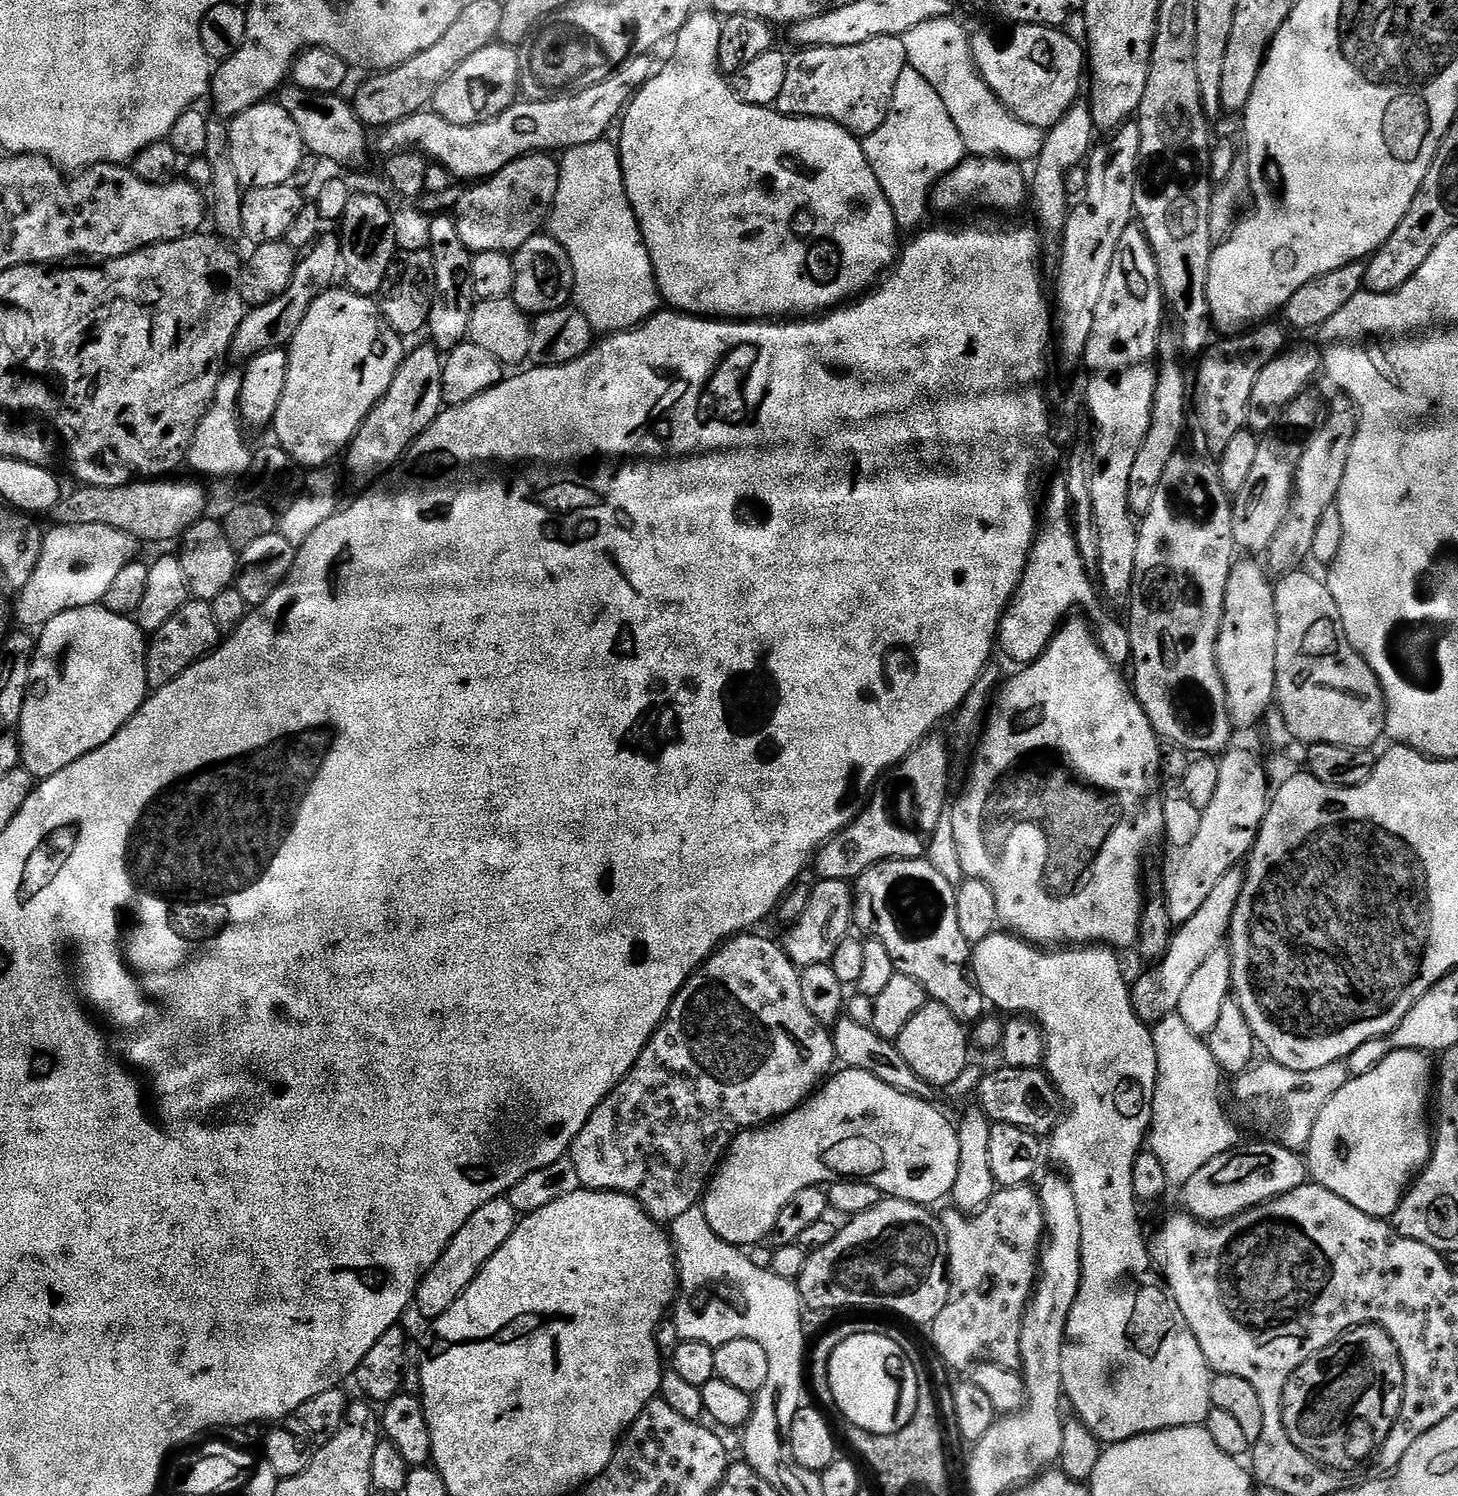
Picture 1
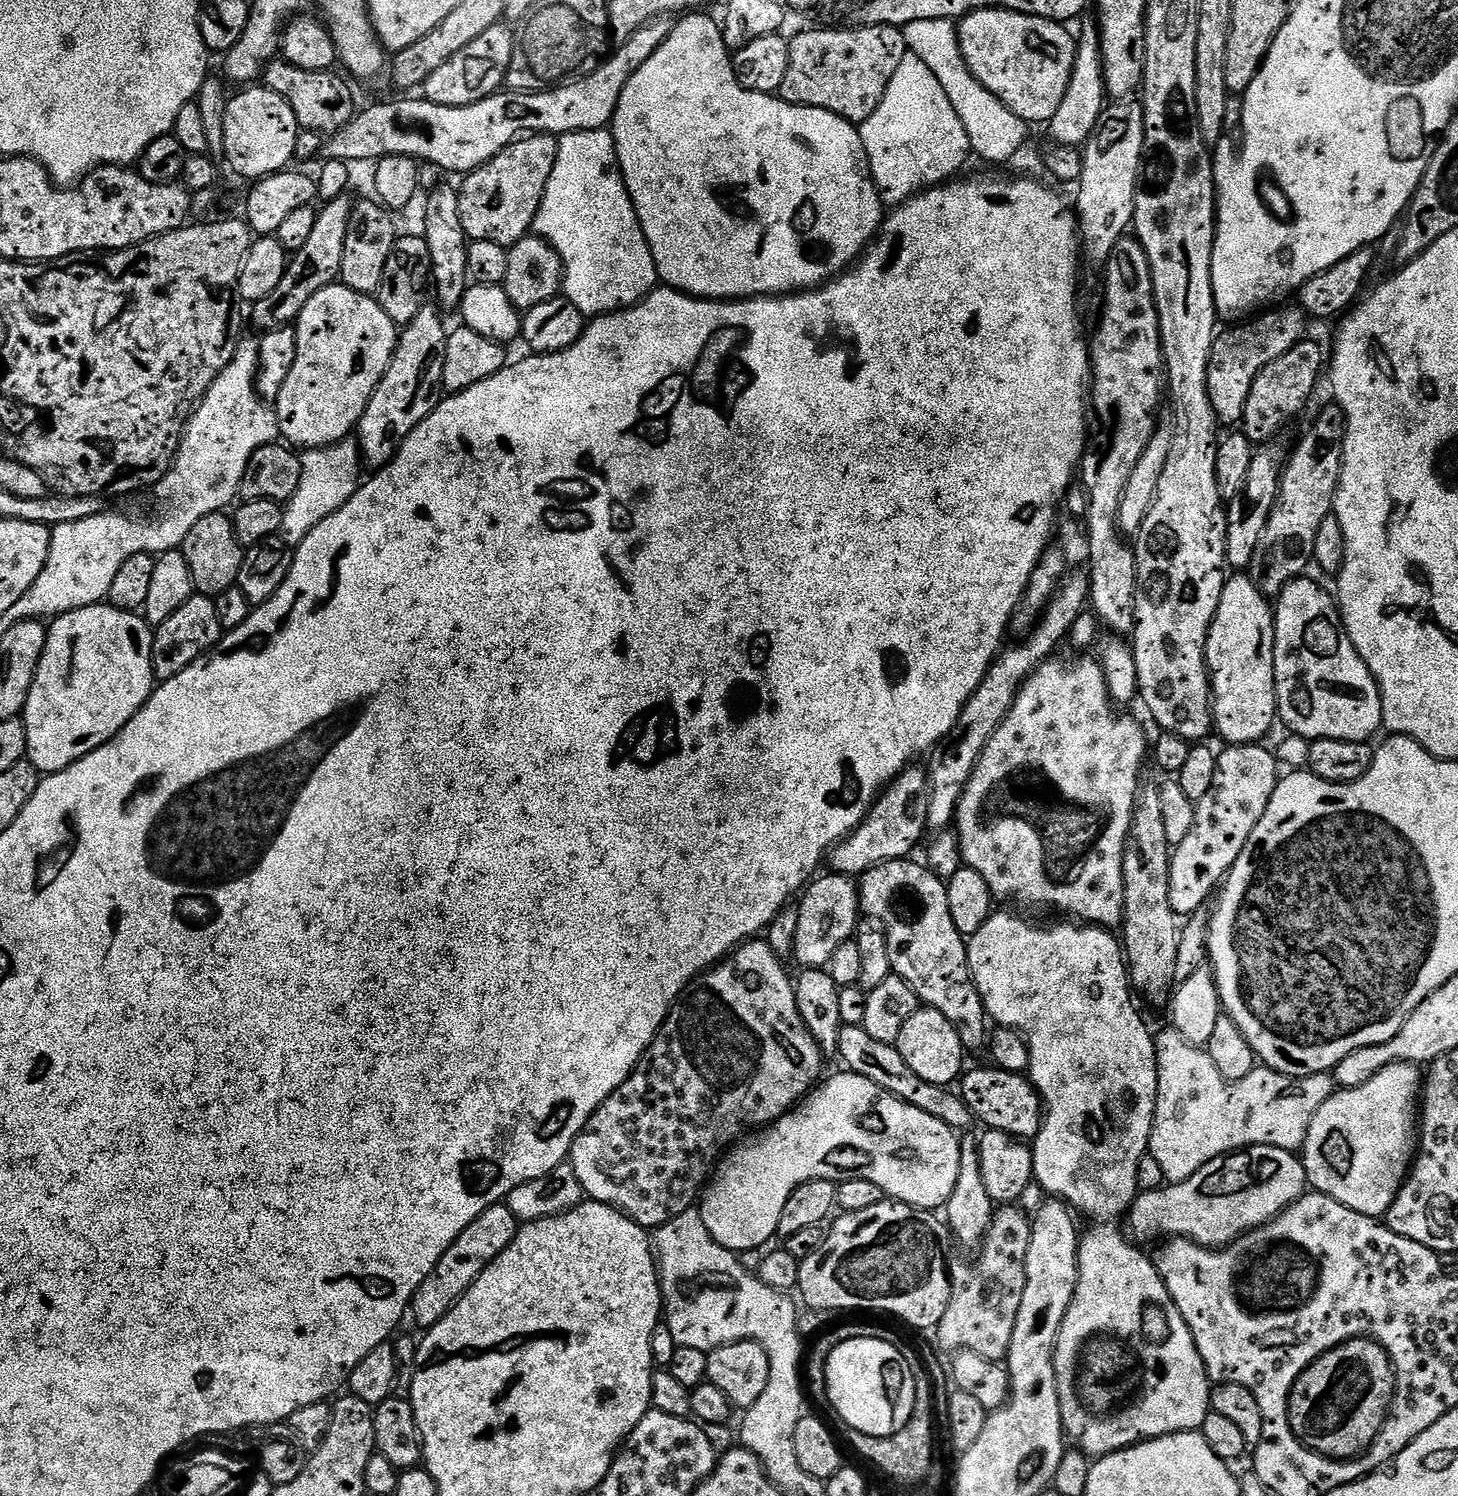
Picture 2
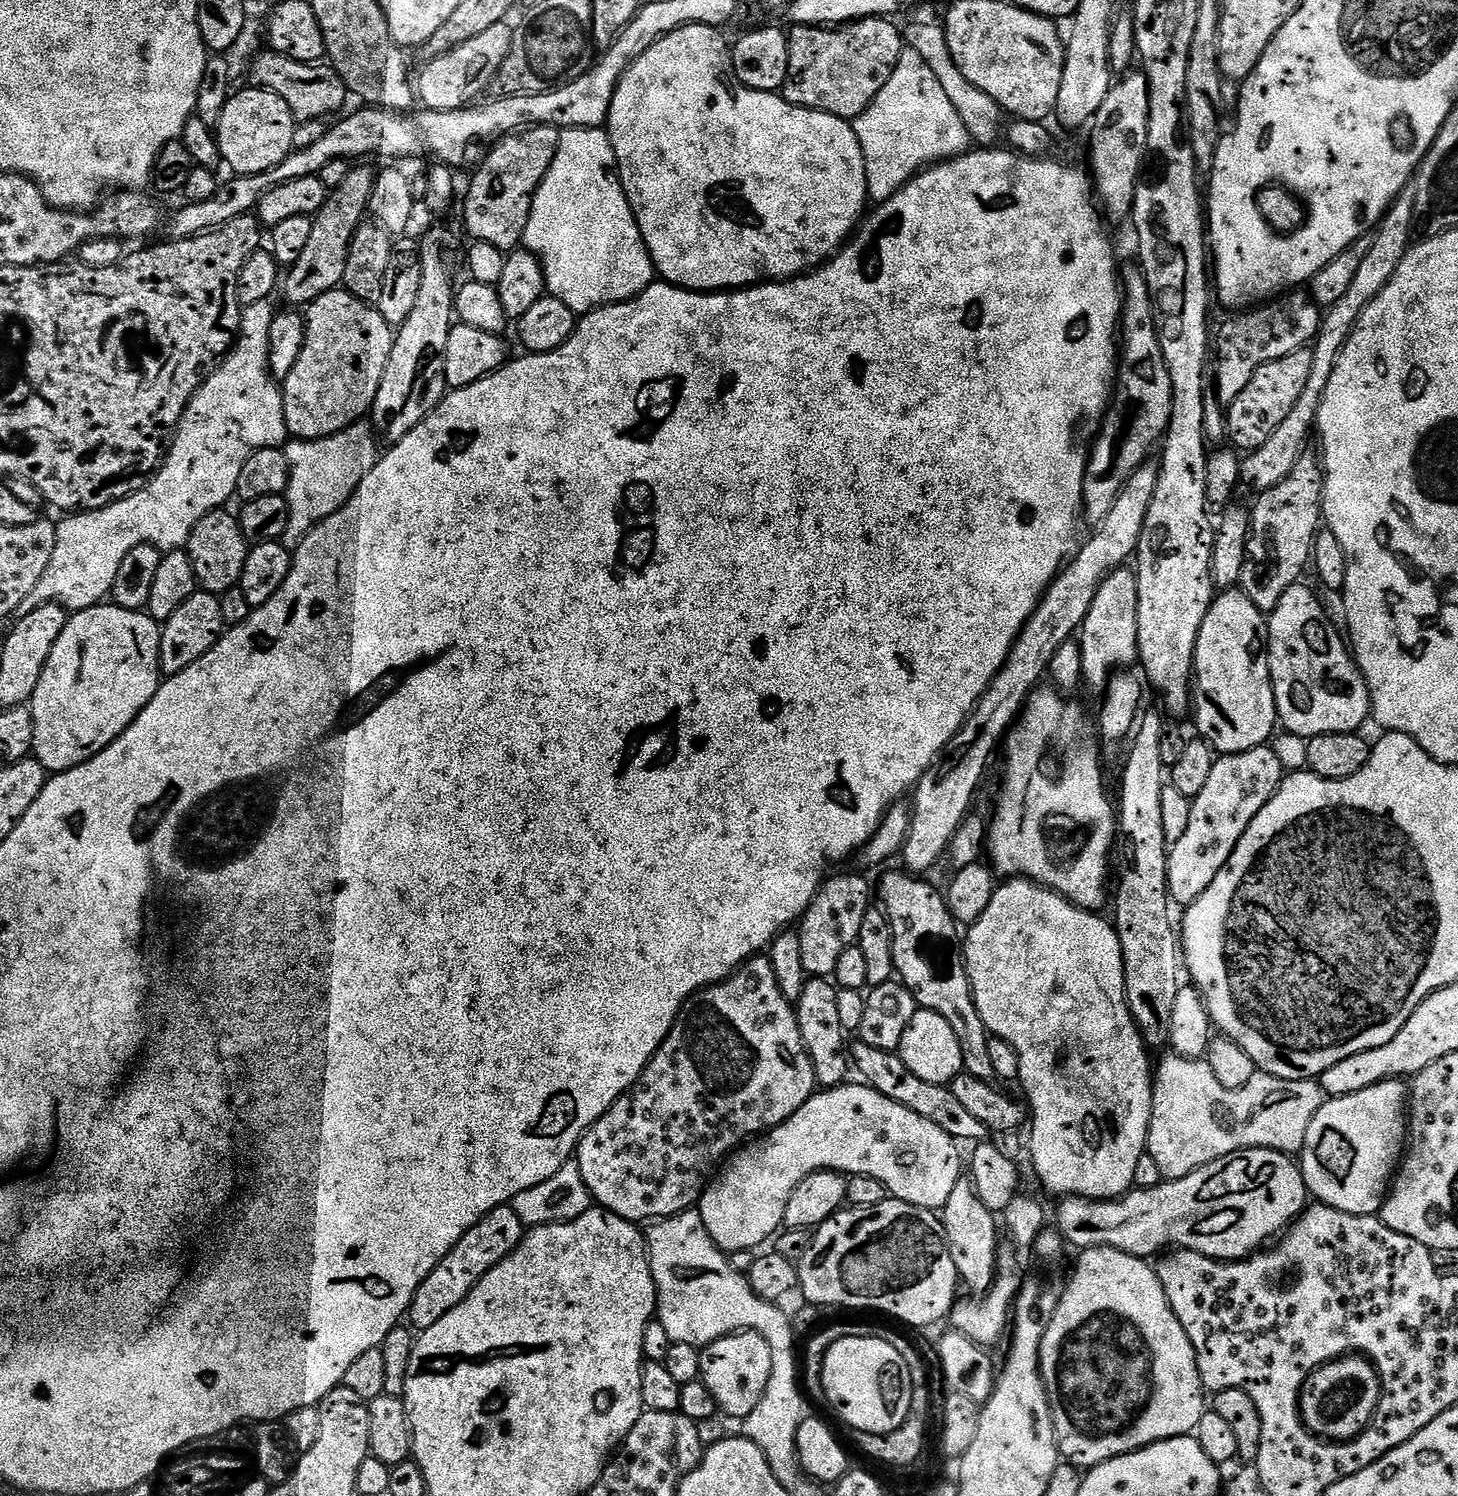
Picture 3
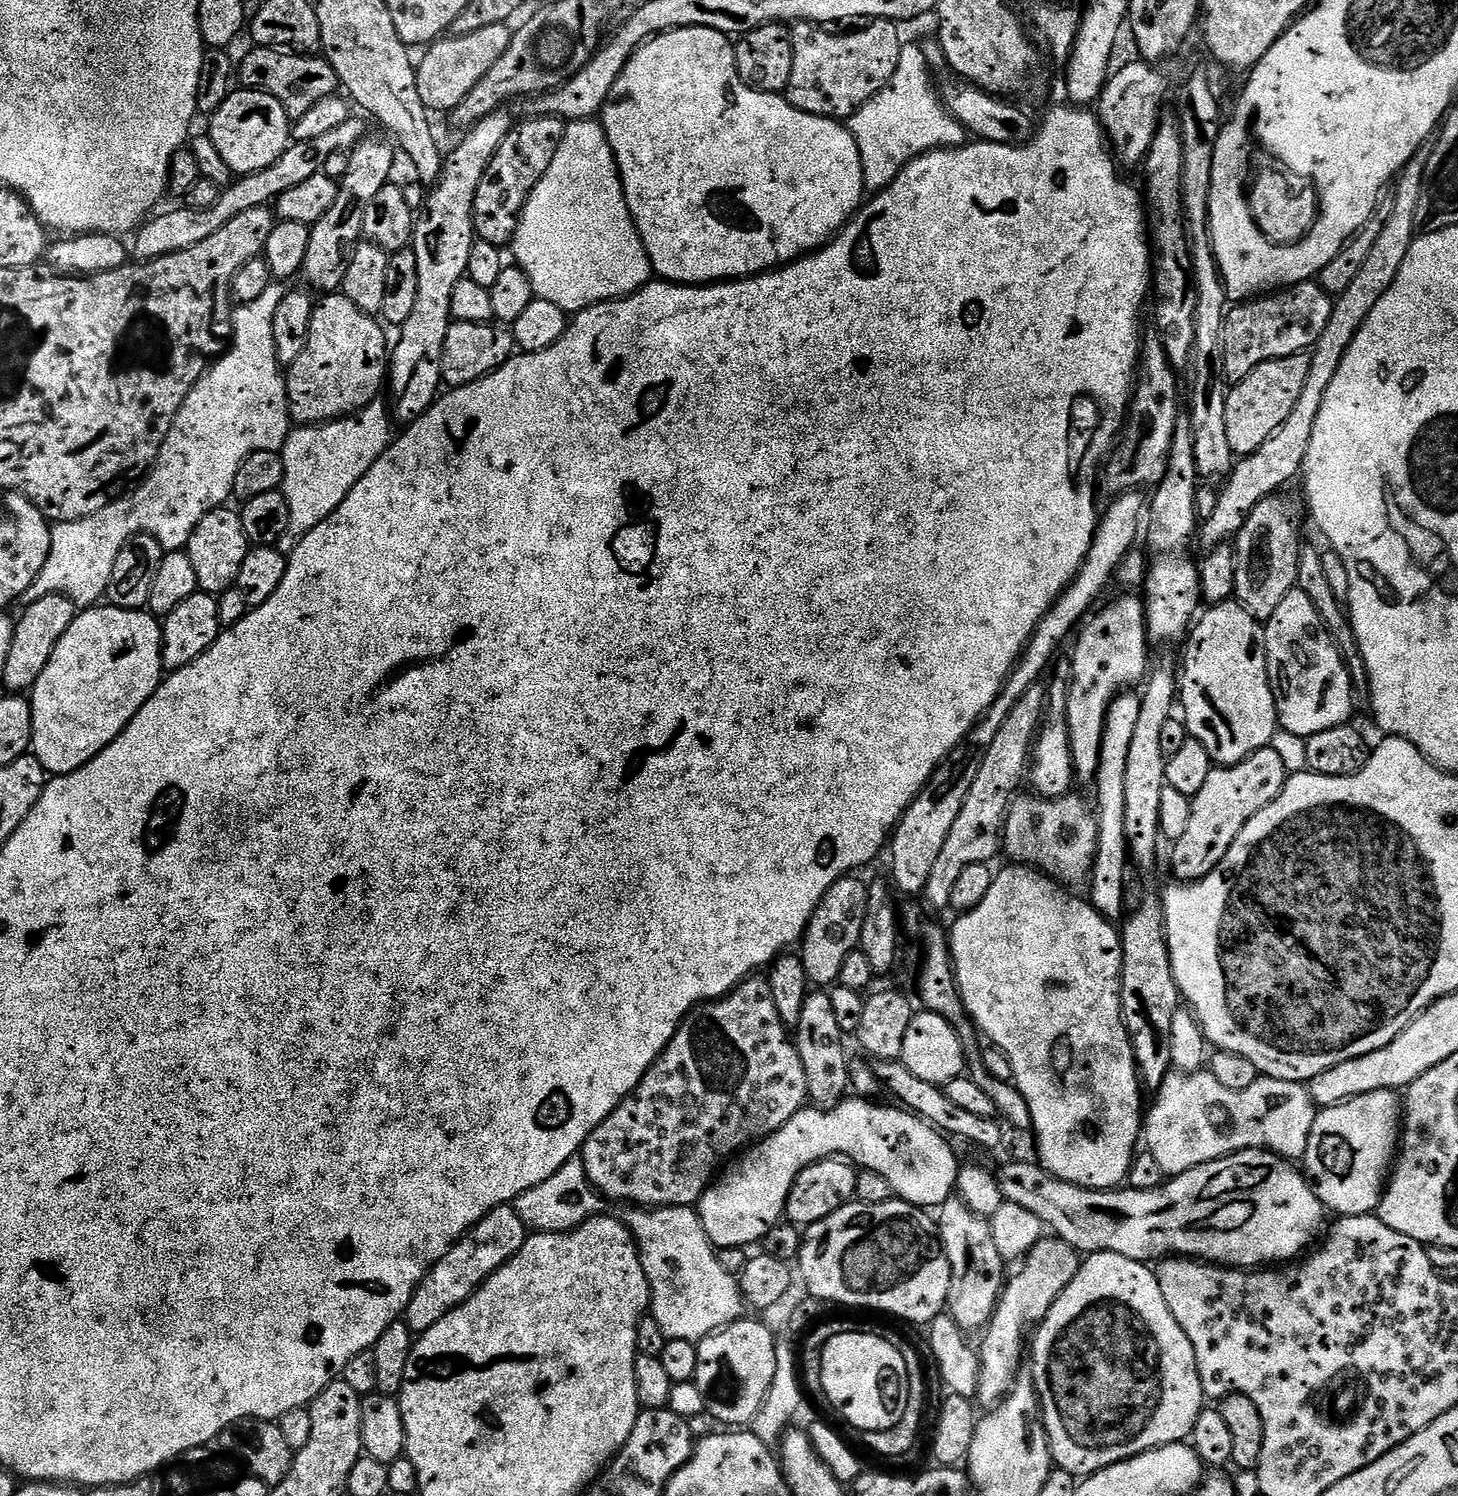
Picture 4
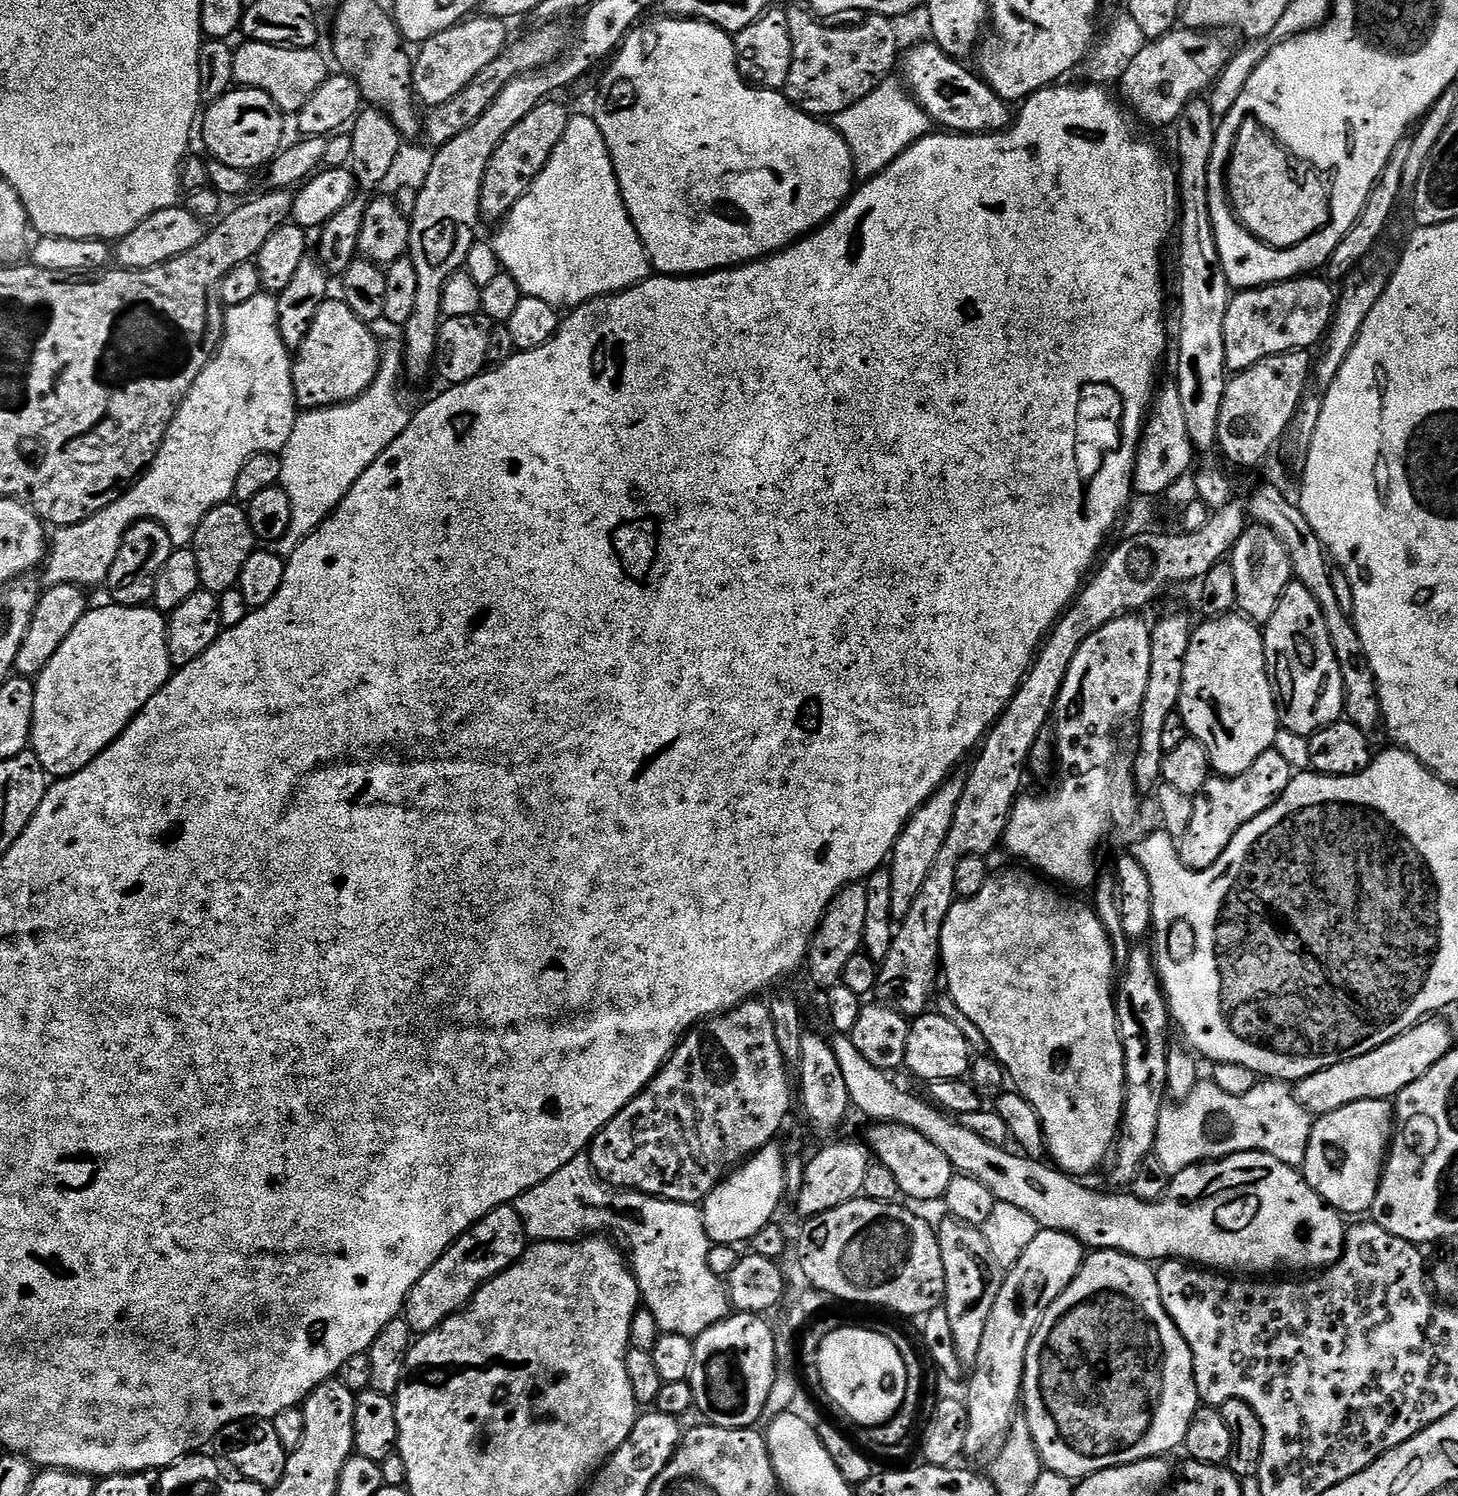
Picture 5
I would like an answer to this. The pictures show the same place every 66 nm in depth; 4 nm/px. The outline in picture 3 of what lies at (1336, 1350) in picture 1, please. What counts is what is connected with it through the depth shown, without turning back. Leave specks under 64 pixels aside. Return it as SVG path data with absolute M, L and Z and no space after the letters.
M1339 1356L1316 1368L1300 1391L1300 1417L1304 1425L1321 1440L1343 1442L1353 1440L1366 1430L1374 1418L1380 1401L1380 1376L1367 1356Z

